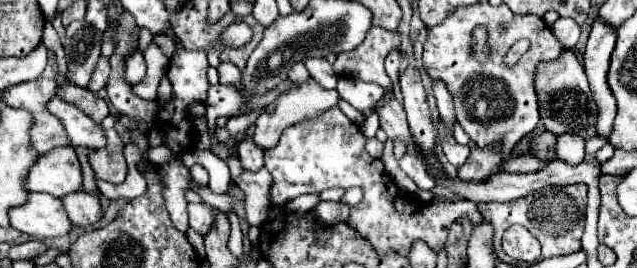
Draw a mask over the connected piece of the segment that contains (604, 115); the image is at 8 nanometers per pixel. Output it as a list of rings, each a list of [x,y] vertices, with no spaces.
[[[596,20],[592,24],[592,32],[588,36],[588,44],[586,44],[586,52],[584,52],[586,76],[588,76],[588,82],[590,82],[592,96],[598,104],[596,134],[604,136],[606,140],[610,138],[612,122],[614,122],[614,116],[616,116],[616,100],[614,100],[614,94],[610,92],[610,86],[608,86],[608,80],[606,80],[614,42],[616,42],[616,32],[610,26]]]

